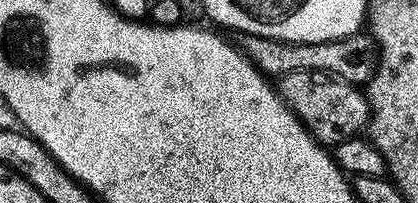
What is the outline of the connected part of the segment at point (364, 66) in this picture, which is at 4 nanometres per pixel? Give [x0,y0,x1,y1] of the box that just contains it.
[239,33,377,85]

